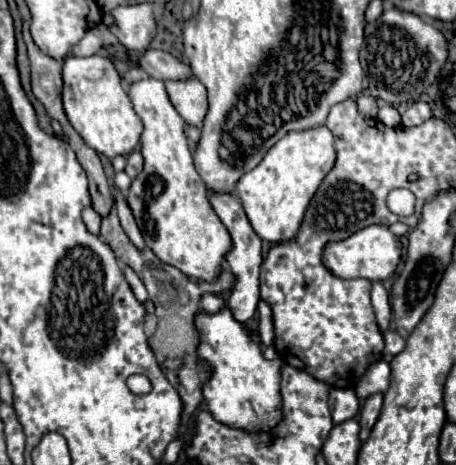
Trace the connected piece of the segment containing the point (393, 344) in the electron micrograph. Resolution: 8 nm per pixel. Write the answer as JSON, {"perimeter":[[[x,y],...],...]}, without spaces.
{"perimeter":[[[387,329],[387,331],[383,331],[383,337],[385,337],[383,359],[385,359],[385,361],[391,361],[397,353],[403,351],[403,347],[405,347],[405,339],[403,339],[395,329]]]}

